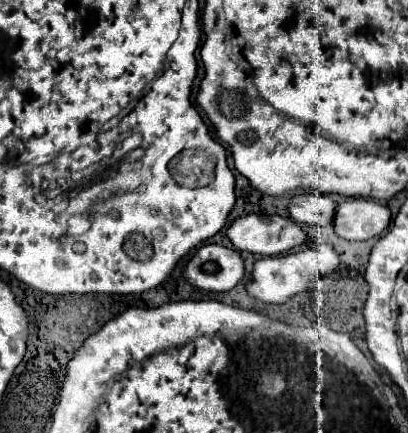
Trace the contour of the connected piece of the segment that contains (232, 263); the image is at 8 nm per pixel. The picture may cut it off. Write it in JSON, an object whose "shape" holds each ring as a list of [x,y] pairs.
{"shape":[[[203,245],[183,265],[183,279],[205,291],[229,291],[245,275],[243,259],[223,245]]]}

